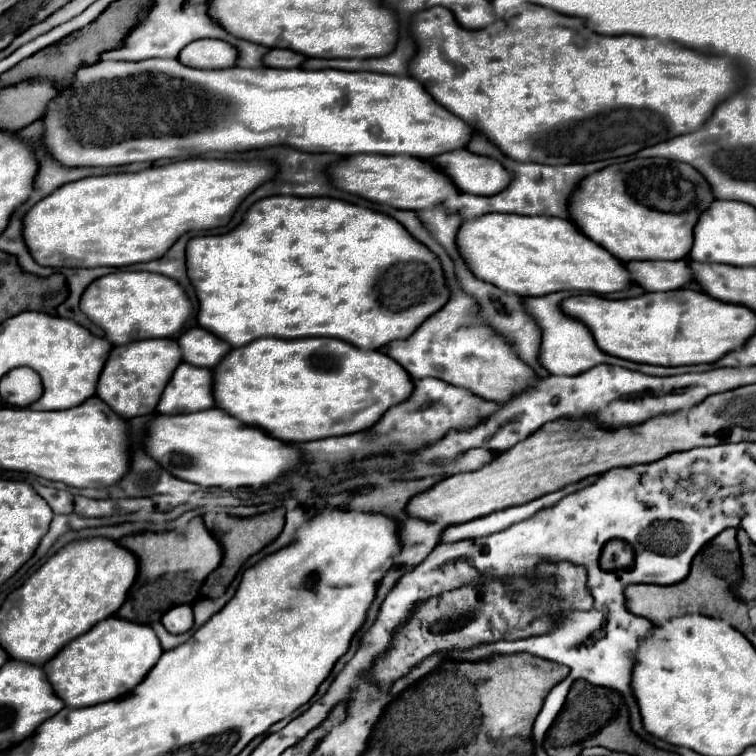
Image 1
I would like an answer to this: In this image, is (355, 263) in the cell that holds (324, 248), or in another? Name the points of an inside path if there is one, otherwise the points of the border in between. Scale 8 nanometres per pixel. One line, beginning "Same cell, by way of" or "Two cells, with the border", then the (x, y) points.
Same cell, by way of (351, 242)

